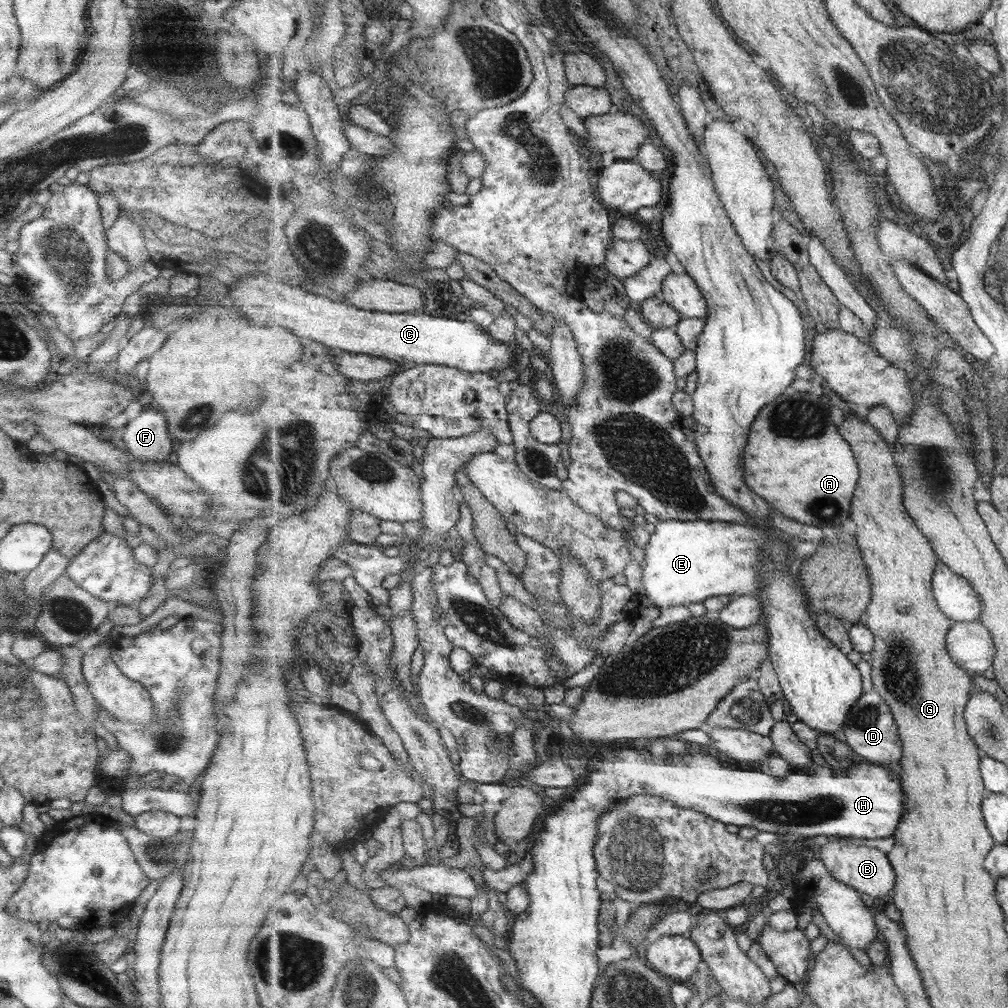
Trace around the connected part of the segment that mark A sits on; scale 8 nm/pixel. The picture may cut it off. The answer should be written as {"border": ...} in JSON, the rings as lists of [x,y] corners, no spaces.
{"border":[[[787,390],[762,408],[751,427],[751,444],[747,444],[747,486],[787,518],[822,528],[827,540],[849,541],[856,538],[858,527],[852,519],[851,507],[861,472],[852,444],[843,440],[839,426],[829,416],[828,400],[811,393]]]}

